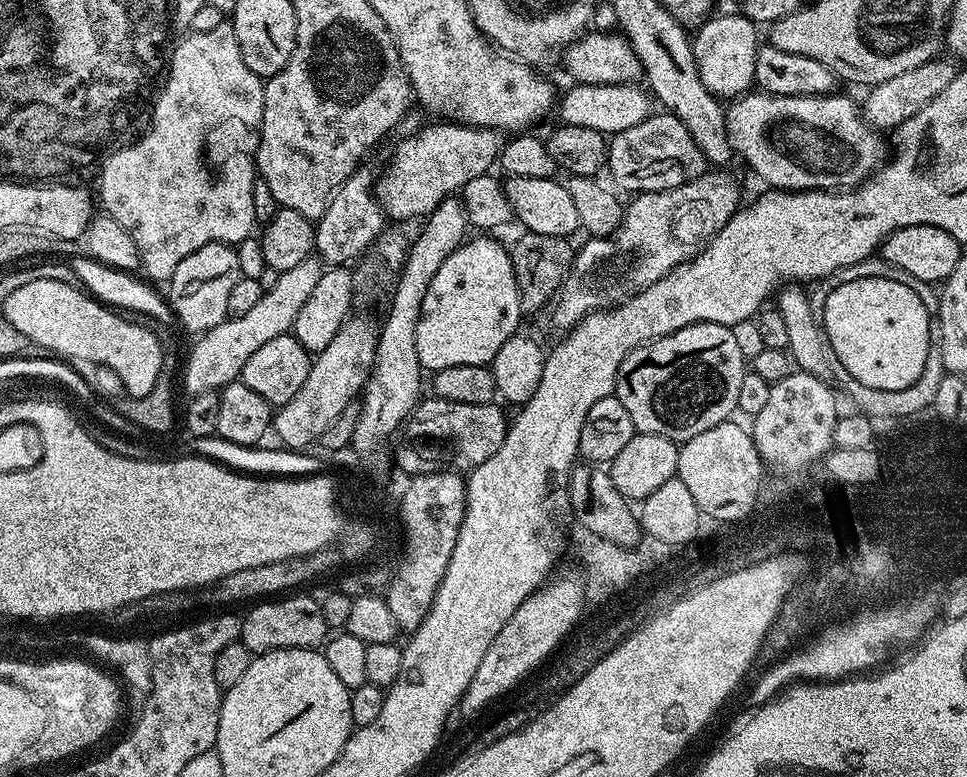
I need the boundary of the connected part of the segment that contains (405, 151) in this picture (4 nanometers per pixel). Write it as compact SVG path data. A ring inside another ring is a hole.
M436 122L413 136L408 136L392 152L384 173L379 173L374 189L376 199L379 200L385 217L392 220L412 220L415 216L427 218L443 200L459 193L466 186L466 182L479 176L487 176L493 171L494 165L500 159L500 152L504 149L506 136L494 128L471 128L469 124L455 122Z

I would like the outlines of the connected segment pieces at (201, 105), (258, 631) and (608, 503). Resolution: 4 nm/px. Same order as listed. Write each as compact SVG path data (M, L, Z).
M231 22L214 26L214 30L192 32L186 35L185 41L181 43L180 50L176 54L172 78L166 89L159 91L152 110L155 131L139 147L134 148L131 152L124 152L124 156L116 156L116 160L112 160L112 164L106 164L105 176L98 182L98 188L100 188L98 200L99 203L100 200L104 203L103 211L107 215L113 216L118 222L118 226L122 226L126 230L126 234L130 234L130 238L134 238L134 246L138 246L140 255L140 268L142 272L145 272L143 275L152 282L156 282L154 280L167 282L172 279L174 270L178 270L178 262L182 262L182 258L194 254L194 250L202 250L202 246L207 244L233 246L241 244L246 237L253 235L254 229L257 227L252 191L258 179L256 147L260 145L260 123L264 117L264 80L256 76L254 70L250 70L250 66L246 66L246 58L242 58L242 50L238 46L238 38L234 34L234 26Z
M288 594L283 598L268 598L253 603L247 609L249 612L243 613L239 643L246 645L253 654L273 652L279 648L319 649L330 635L326 618L322 618L320 600L300 595L304 594Z
M591 462L577 463L568 479L568 497L575 523L581 529L593 531L606 542L619 547L634 548L642 534L640 522L633 505L614 486L612 473L607 467Z

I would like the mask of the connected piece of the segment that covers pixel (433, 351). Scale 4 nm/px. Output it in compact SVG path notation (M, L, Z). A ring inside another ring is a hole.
M476 234L455 248L438 266L438 274L422 298L416 341L418 362L429 373L450 366L491 365L502 342L521 331L520 291L512 257L507 247L488 236Z

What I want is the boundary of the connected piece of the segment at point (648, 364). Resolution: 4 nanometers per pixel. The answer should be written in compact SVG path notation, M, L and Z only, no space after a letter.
M691 324L682 330L674 330L674 334L666 334L662 338L652 340L648 344L643 344L640 348L635 348L618 366L618 378L616 379L616 390L614 395L626 406L626 414L634 422L637 433L645 432L646 434L658 434L665 436L677 442L683 442L694 438L694 434L702 434L702 430L710 430L710 426L718 426L729 419L731 412L737 411L736 403L738 402L738 389L746 371L746 352L740 349L740 340L735 336L733 329L727 324Z

